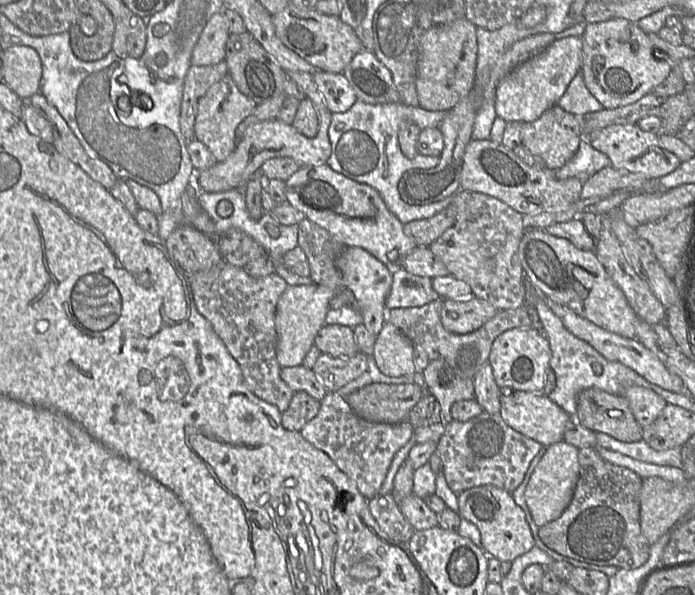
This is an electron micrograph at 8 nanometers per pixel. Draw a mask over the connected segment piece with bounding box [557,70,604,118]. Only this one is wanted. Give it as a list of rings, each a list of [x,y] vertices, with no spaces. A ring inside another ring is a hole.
[[[581,70],[572,79],[557,105],[580,118],[588,113],[604,109],[586,87]]]

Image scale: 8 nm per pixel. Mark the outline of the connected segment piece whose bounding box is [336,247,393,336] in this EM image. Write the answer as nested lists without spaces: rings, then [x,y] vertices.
[[[346,247],[336,261],[344,286],[350,290],[356,299],[356,308],[359,310],[366,329],[377,336],[387,318],[386,298],[390,292],[393,273],[376,257],[360,247]]]

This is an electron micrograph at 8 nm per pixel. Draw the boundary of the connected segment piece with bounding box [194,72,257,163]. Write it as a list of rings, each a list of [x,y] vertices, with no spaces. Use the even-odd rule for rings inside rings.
[[[225,75],[220,81],[213,84],[200,98],[194,124],[195,139],[205,144],[213,154],[217,163],[227,159],[236,148],[236,129],[238,125],[254,111],[257,104],[245,96],[233,81],[231,75]]]

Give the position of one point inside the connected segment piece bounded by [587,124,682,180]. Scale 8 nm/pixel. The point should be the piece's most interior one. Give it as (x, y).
(628, 147)

